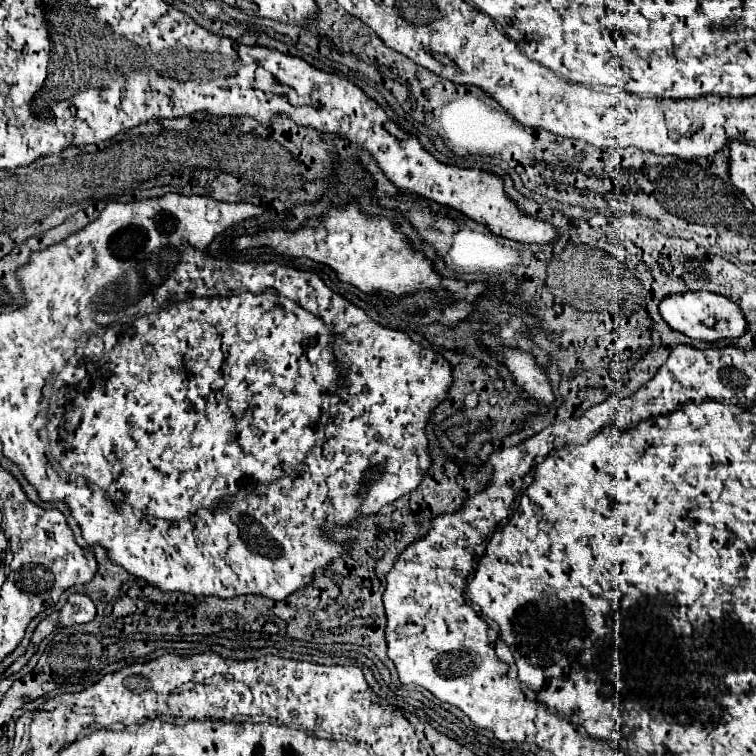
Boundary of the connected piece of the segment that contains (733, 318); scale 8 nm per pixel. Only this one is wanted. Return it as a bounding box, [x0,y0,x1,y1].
[659,290,747,342]

